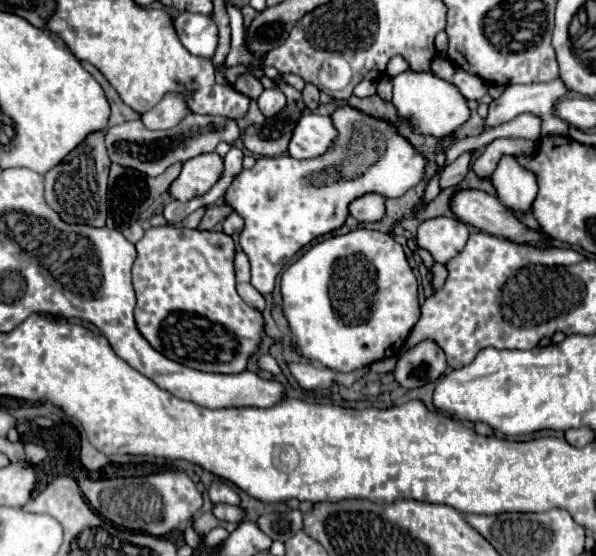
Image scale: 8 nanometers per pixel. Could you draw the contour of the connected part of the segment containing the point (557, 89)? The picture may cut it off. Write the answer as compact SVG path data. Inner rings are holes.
M554 79L550 83L532 83L532 85L506 85L506 91L490 105L490 111L486 117L486 129L506 123L522 113L536 113L536 117L540 117L542 121L542 135L568 135L568 123L560 121L556 113L552 113L552 105L556 105L556 101L566 97L568 91L570 89L560 79Z

